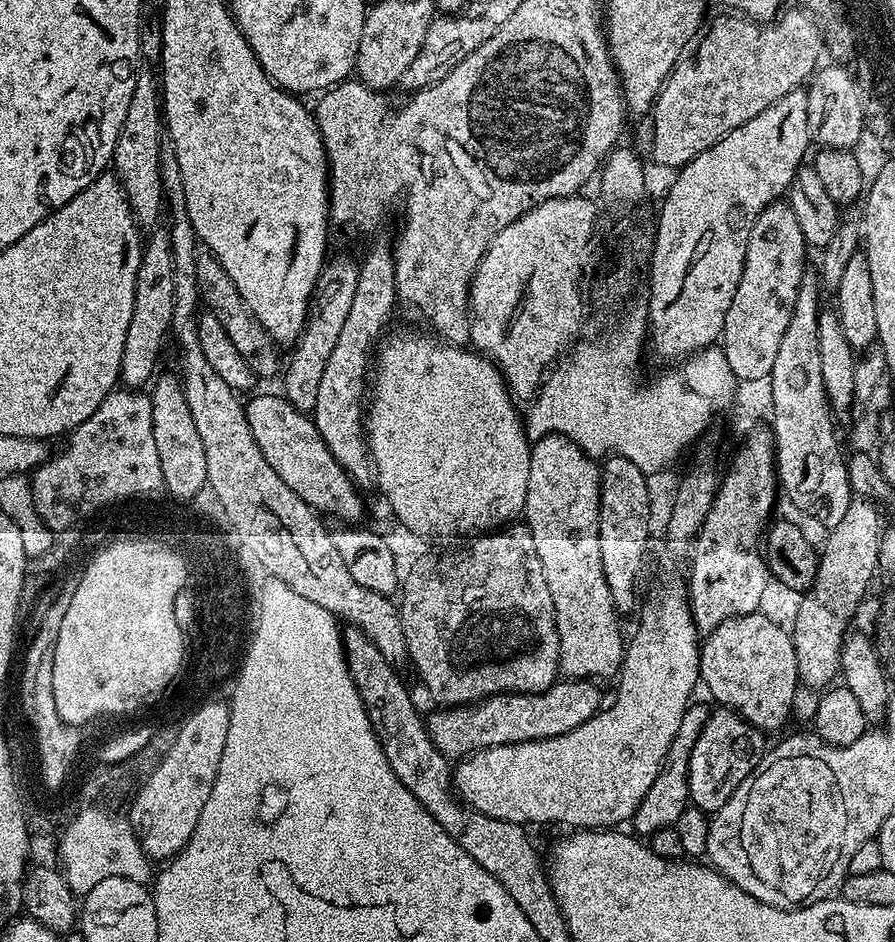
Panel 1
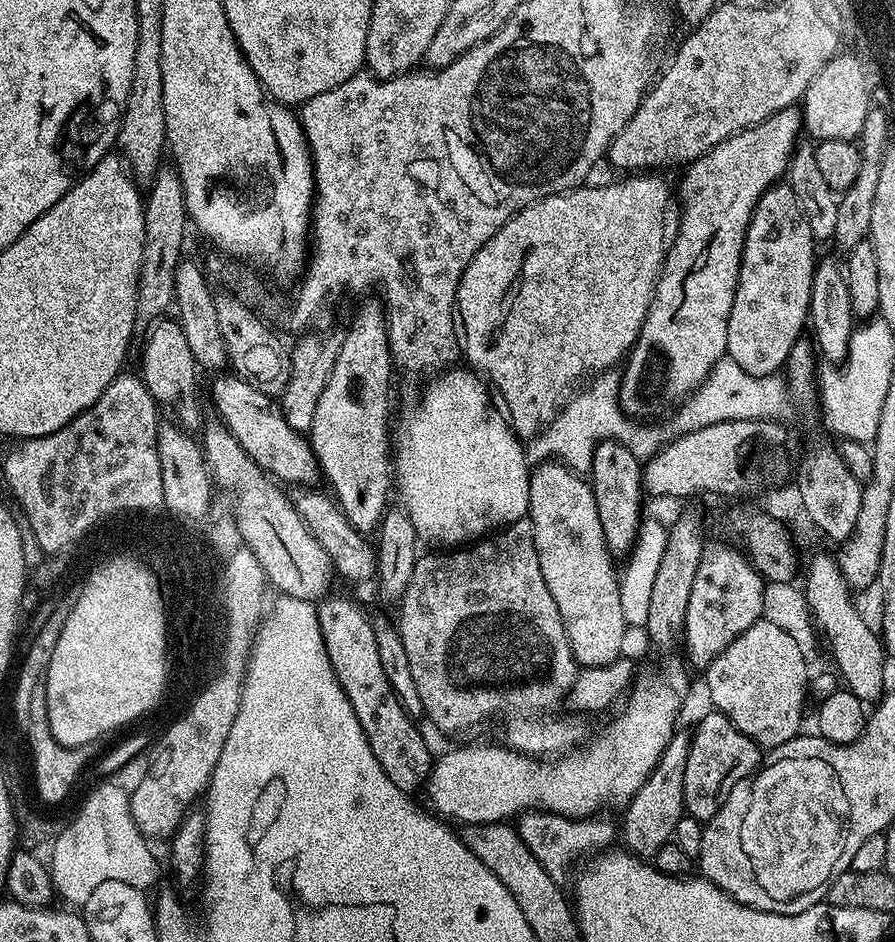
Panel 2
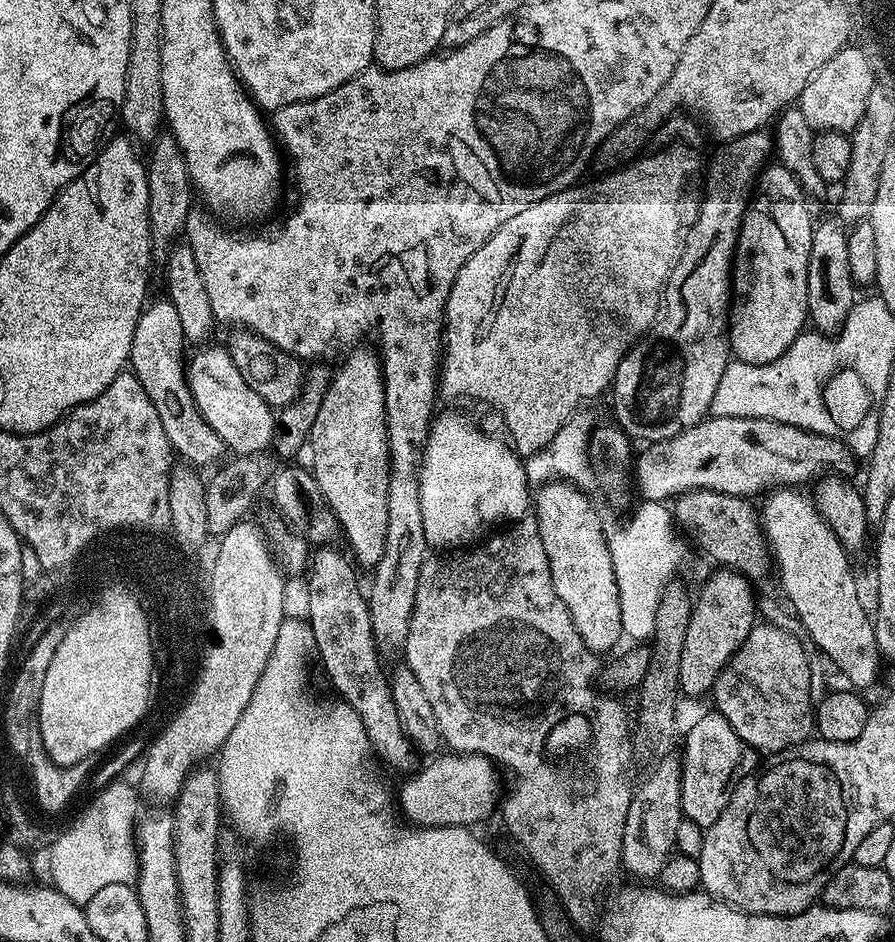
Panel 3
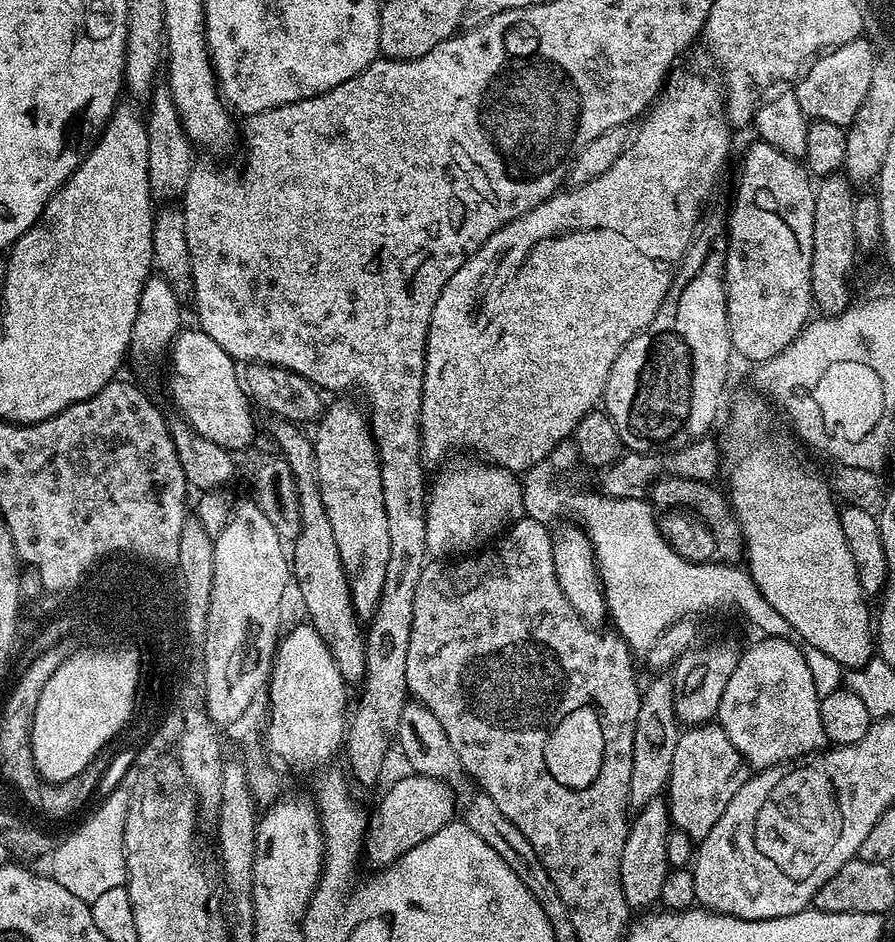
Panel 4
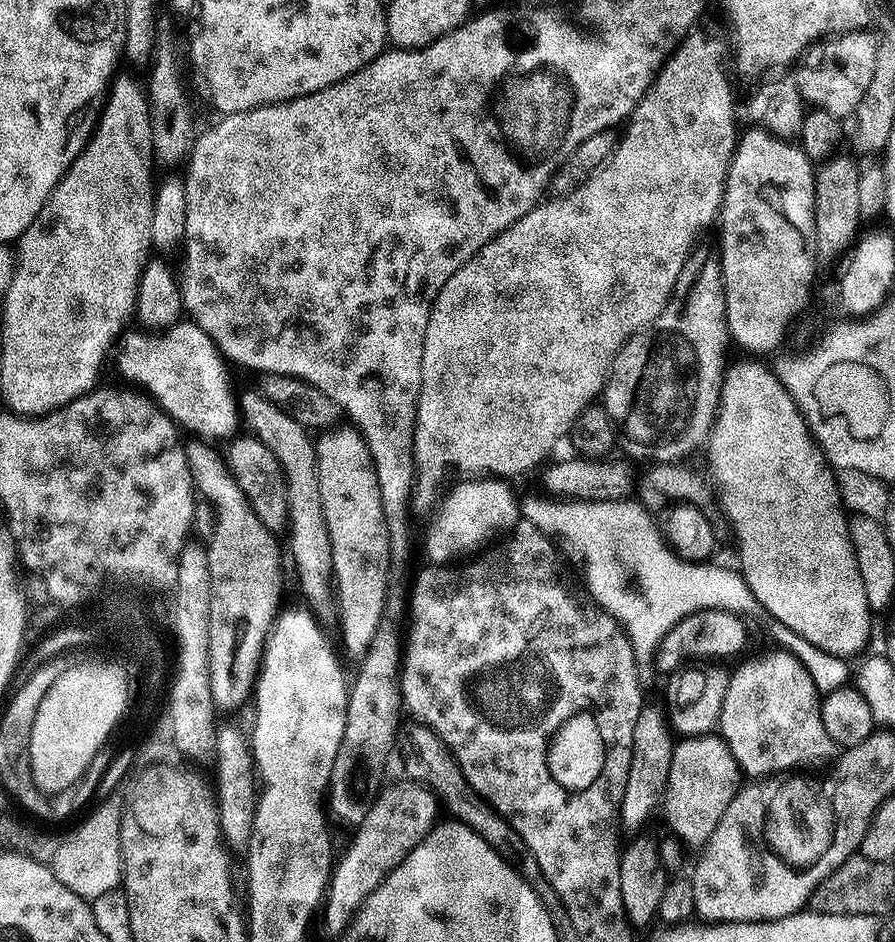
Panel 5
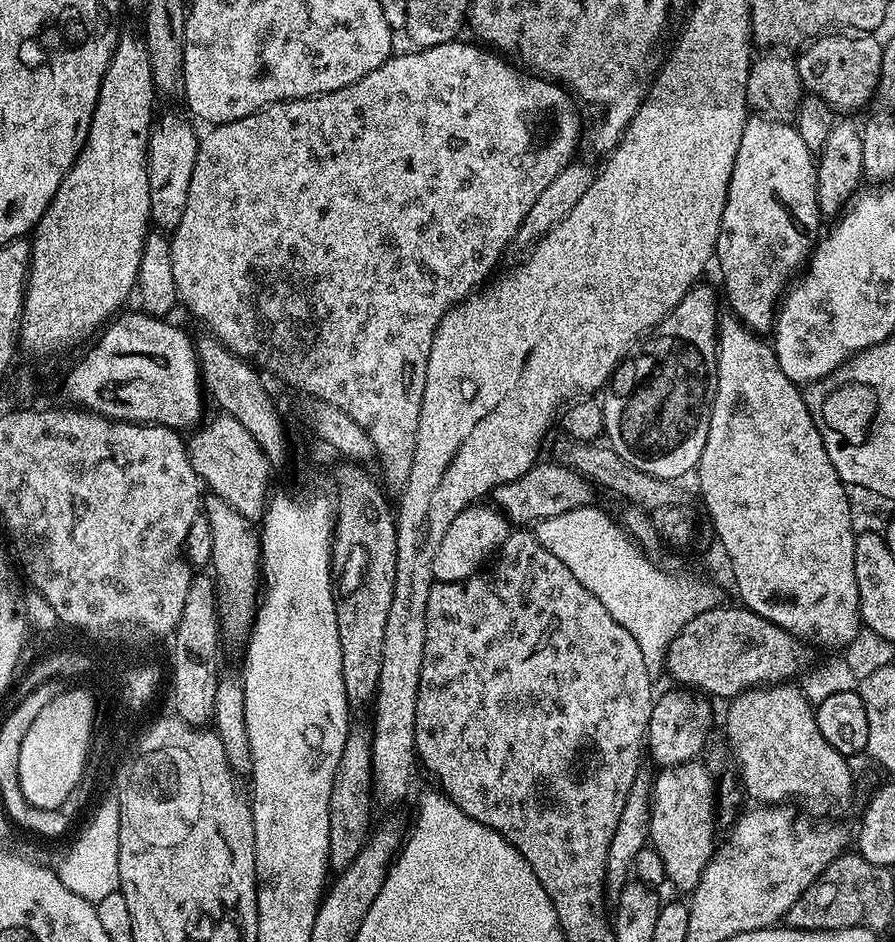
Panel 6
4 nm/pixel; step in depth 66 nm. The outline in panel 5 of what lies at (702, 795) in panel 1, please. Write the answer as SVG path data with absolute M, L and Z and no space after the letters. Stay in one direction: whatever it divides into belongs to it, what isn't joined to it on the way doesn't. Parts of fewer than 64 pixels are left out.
M709 734L681 739L670 758L670 774L662 797L663 823L674 826L671 835L681 845L692 842L692 850L698 850L698 842L705 844L711 838L718 822L722 822L722 814L726 814L726 806L730 806L741 787L740 767L723 736Z

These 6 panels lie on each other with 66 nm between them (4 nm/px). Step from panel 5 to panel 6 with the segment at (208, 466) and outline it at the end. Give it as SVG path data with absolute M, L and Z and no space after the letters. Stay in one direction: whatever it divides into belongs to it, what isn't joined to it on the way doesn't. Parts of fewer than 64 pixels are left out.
M213 494L203 501L202 512L207 517L210 534L213 536L210 568L218 585L218 619L227 635L229 632L232 636L247 637L251 633L253 624L256 623L258 597L262 592L262 555L257 529L252 529L255 528L253 521L247 520L244 513L234 510L222 498Z

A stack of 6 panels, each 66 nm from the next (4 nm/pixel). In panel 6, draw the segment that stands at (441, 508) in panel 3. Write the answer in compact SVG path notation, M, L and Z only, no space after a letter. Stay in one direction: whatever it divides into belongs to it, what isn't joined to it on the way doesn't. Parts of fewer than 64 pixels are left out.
M477 502L470 508L464 508L450 522L450 530L442 537L442 546L438 546L438 554L434 554L432 569L439 582L458 582L485 567L486 562L493 559L494 553L506 542L510 531L510 521L499 508L487 503Z

